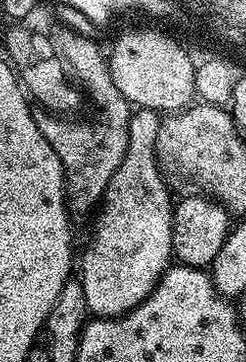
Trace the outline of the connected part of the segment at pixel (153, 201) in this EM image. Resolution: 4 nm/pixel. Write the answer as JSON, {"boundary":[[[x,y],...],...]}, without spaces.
{"boundary":[[[138,107],[129,114],[126,157],[122,157],[122,165],[114,169],[114,177],[110,177],[110,185],[106,185],[98,210],[95,212],[96,228],[92,231],[92,240],[89,241],[84,256],[81,259],[79,256],[78,259],[78,281],[82,285],[86,305],[93,316],[101,319],[125,315],[127,311],[133,311],[138,304],[146,301],[146,297],[155,289],[156,282],[163,277],[174,259],[172,254],[174,198],[172,199],[167,185],[164,184],[166,176],[156,159],[156,141],[161,122],[161,112],[154,109]]]}

